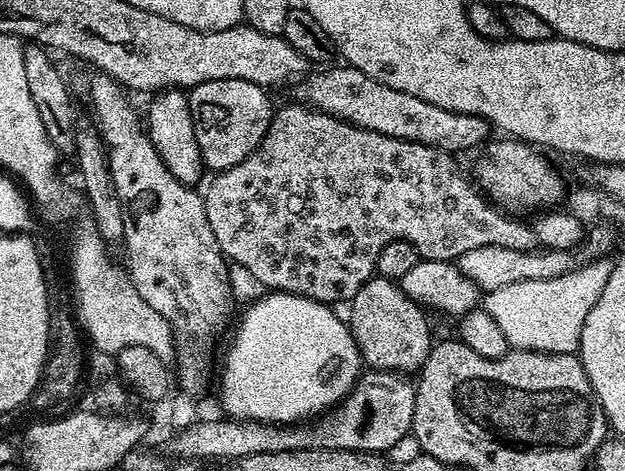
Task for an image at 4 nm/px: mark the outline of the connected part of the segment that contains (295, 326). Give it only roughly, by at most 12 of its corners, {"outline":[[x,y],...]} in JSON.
{"outline":[[265,292],[220,369],[229,418],[340,404],[360,348],[331,304]]}

